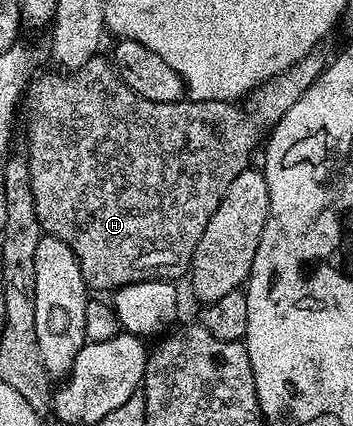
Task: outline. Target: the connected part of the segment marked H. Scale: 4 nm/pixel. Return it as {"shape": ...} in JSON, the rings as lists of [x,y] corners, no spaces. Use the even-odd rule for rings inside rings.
{"shape":[[[331,41],[318,43],[312,51],[305,53],[305,57],[301,57],[301,61],[297,61],[291,65],[289,69],[285,69],[281,75],[273,77],[269,81],[265,81],[259,87],[255,88],[250,95],[246,96],[245,102],[242,105],[235,101],[224,101],[221,99],[210,99],[209,101],[180,101],[177,103],[158,103],[157,101],[149,101],[145,97],[133,93],[133,89],[129,89],[129,85],[122,83],[122,81],[119,80],[119,75],[115,72],[115,68],[112,67],[110,62],[103,57],[96,57],[89,61],[85,61],[85,65],[81,65],[76,71],[70,73],[43,75],[39,80],[36,78],[34,82],[26,88],[25,98],[22,100],[21,107],[22,110],[23,108],[27,110],[27,151],[25,151],[25,158],[28,163],[29,177],[31,178],[31,189],[33,193],[33,201],[35,202],[35,217],[39,220],[40,228],[42,228],[46,234],[57,237],[61,241],[65,241],[65,245],[69,245],[69,249],[73,249],[73,253],[81,265],[83,279],[87,282],[87,286],[92,292],[107,293],[103,291],[108,291],[108,293],[111,293],[120,287],[129,286],[131,283],[145,282],[147,280],[178,281],[177,279],[181,278],[182,275],[184,278],[184,276],[188,274],[191,265],[191,258],[197,249],[197,241],[201,241],[201,233],[205,233],[205,225],[209,225],[209,217],[213,217],[213,213],[217,213],[217,205],[221,205],[221,201],[225,197],[229,185],[233,185],[233,179],[242,171],[248,170],[250,163],[247,162],[250,161],[251,154],[255,151],[255,146],[257,146],[258,143],[260,146],[261,140],[268,134],[268,132],[270,132],[271,128],[279,124],[281,117],[285,117],[285,113],[289,113],[289,108],[293,106],[293,101],[297,101],[297,97],[301,97],[301,93],[305,93],[305,89],[309,89],[309,85],[313,85],[313,81],[317,81],[317,77],[327,67],[327,64],[331,62],[336,51],[337,47],[334,47],[334,45],[331,44]]]}

